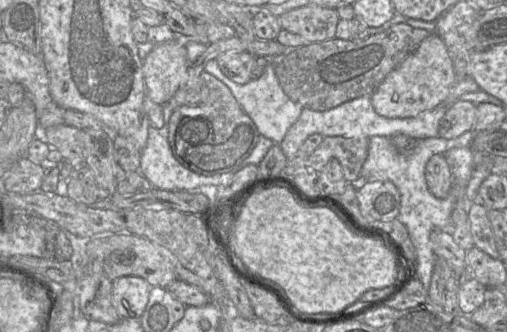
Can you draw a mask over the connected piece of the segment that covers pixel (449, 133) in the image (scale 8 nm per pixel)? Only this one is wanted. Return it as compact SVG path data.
M457 100L452 103L439 125L439 135L444 139L455 139L473 131L476 121L476 105L470 101Z

